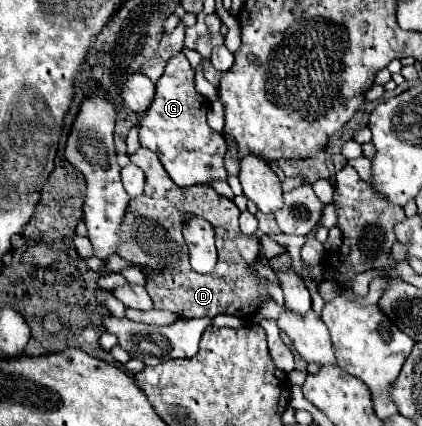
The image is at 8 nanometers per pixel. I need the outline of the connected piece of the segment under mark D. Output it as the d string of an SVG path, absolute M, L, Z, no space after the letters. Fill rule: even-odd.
M137 149L135 155L131 155L131 163L135 163L143 173L145 173L145 191L139 199L131 199L129 207L125 211L123 217L123 225L121 225L121 233L119 233L119 249L117 253L121 255L121 259L143 267L145 279L147 279L147 293L153 301L155 309L167 309L171 313L175 313L177 317L215 317L219 313L229 313L235 315L239 319L251 317L255 315L255 311L259 309L263 295L259 293L259 287L265 287L265 279L263 277L255 277L249 269L249 265L257 259L259 255L259 239L257 235L243 235L239 229L239 209L233 201L229 201L227 197L221 197L215 189L207 187L207 185L197 185L193 189L177 189L177 185L173 185L173 181L167 177L163 165L157 161L155 153L149 153L149 149ZM185 215L201 215L203 219L207 219L213 229L215 229L215 245L217 245L217 265L211 273L197 273L191 269L189 261L187 261L187 249L185 243L181 243L181 227L183 227L183 219Z

